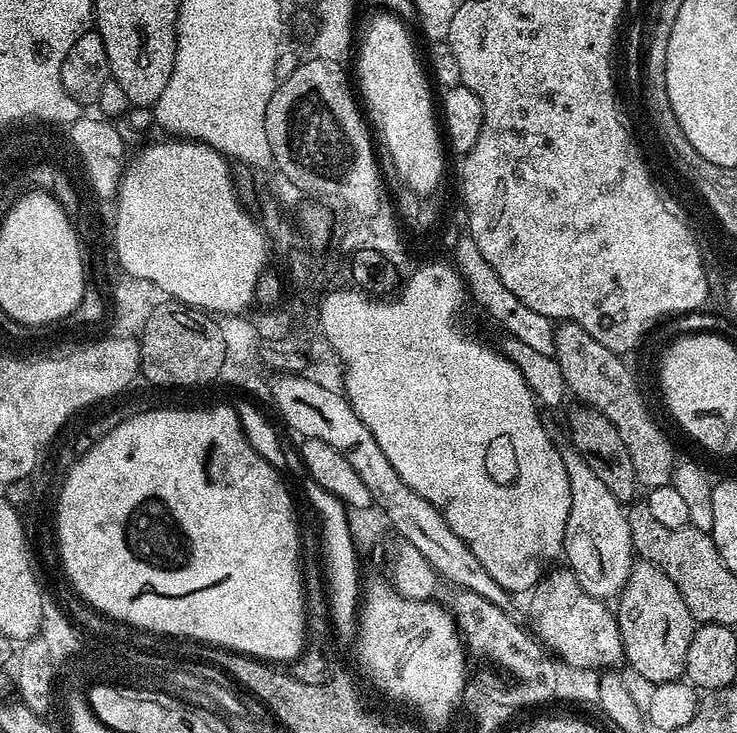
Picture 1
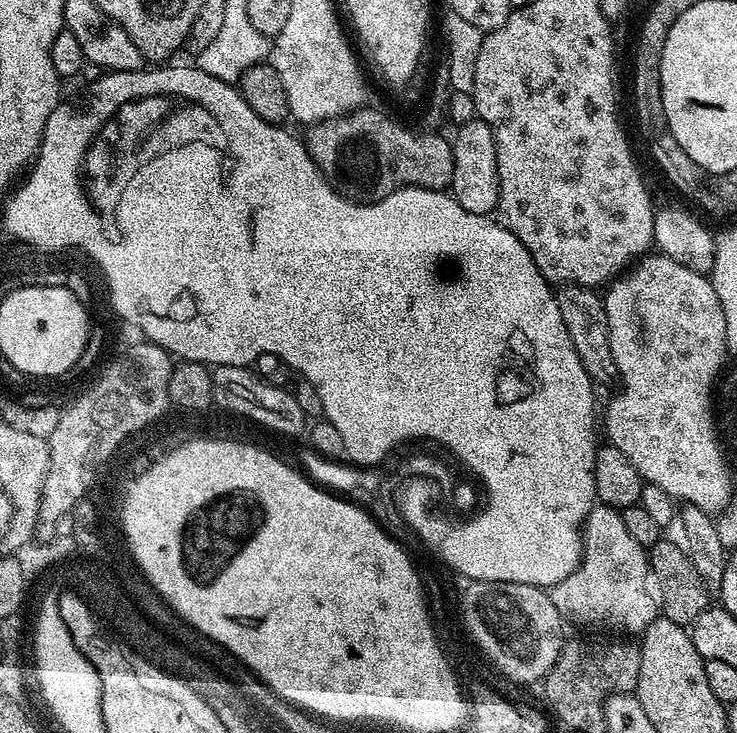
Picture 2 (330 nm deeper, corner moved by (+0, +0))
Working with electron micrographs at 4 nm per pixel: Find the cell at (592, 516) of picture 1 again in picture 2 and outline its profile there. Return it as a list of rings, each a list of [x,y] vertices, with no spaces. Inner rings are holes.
[[[597,503],[588,512],[582,525],[582,551],[580,565],[562,582],[552,585],[550,595],[554,606],[565,621],[573,620],[584,628],[605,628],[608,632],[636,632],[643,634],[650,622],[661,619],[664,599],[662,586],[658,586],[658,574],[654,574],[649,553],[626,530],[620,512]]]

